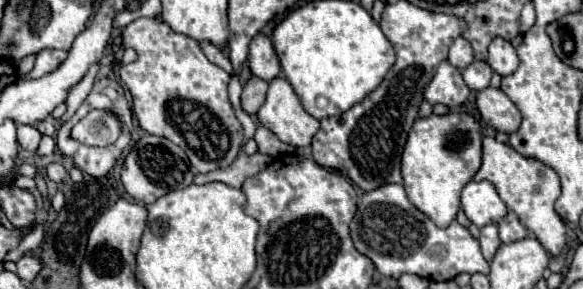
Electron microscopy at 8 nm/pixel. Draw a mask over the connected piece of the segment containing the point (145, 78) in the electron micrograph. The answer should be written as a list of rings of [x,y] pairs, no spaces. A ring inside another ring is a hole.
[[[137,18],[123,28],[121,38],[125,48],[137,52],[135,62],[121,64],[119,76],[129,88],[139,126],[181,146],[197,172],[227,168],[243,144],[243,128],[227,96],[229,74],[211,64],[193,38],[173,32],[165,22],[157,22],[155,18]],[[181,100],[193,102],[193,108],[185,110]]]

